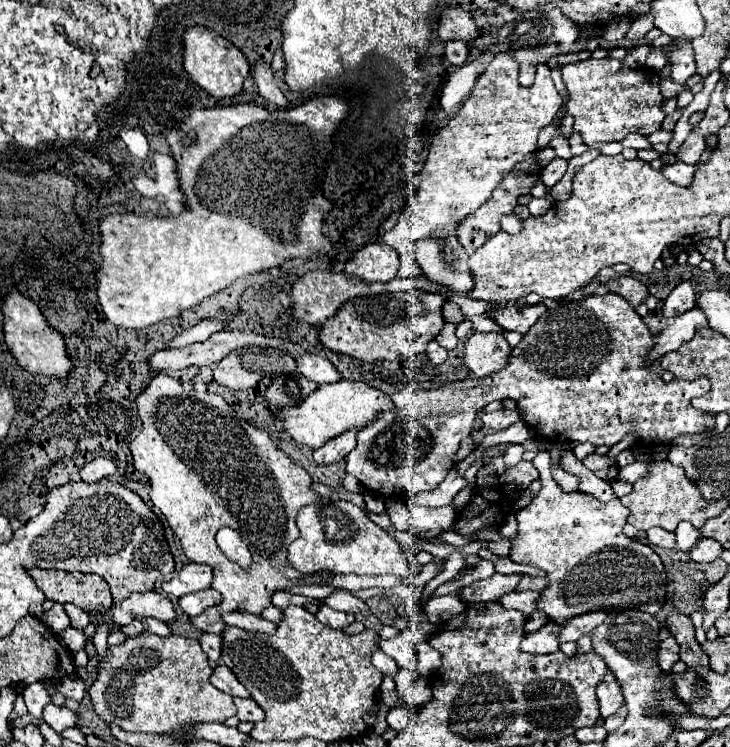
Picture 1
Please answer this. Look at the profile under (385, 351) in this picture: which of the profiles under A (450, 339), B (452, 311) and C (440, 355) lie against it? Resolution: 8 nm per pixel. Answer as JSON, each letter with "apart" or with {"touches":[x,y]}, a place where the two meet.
{"A":{"touches":[440,331]},"B":{"touches":[442,312]},"C":{"touches":[428,343]}}

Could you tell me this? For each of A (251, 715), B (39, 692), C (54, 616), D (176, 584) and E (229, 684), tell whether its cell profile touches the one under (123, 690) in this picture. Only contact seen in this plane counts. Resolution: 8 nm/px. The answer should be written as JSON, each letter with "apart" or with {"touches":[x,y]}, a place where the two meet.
{"A":{"touches":[234,705]},"B":"apart","C":"apart","D":"apart","E":{"touches":[216,687]}}

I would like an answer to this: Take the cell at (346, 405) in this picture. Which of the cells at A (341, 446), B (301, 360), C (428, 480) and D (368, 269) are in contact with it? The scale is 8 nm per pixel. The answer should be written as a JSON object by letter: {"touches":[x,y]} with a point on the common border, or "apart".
{"A":{"touches":[337,435]},"B":{"touches":[330,382]},"C":{"touches":[379,412]},"D":"apart"}

